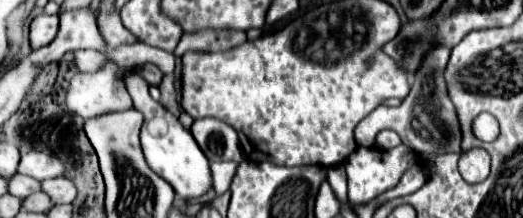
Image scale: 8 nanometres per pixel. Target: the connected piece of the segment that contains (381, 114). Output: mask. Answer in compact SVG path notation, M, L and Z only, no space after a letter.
M435 47L431 49L419 69L415 71L415 81L411 87L411 93L403 99L399 107L379 106L371 111L365 119L359 121L355 127L355 141L361 147L371 147L375 143L375 137L383 129L393 129L399 133L403 143L411 147L419 155L445 155L445 153L459 153L461 147L461 127L455 113L455 105L449 97L447 85L445 85L445 67L449 61L449 49Z

